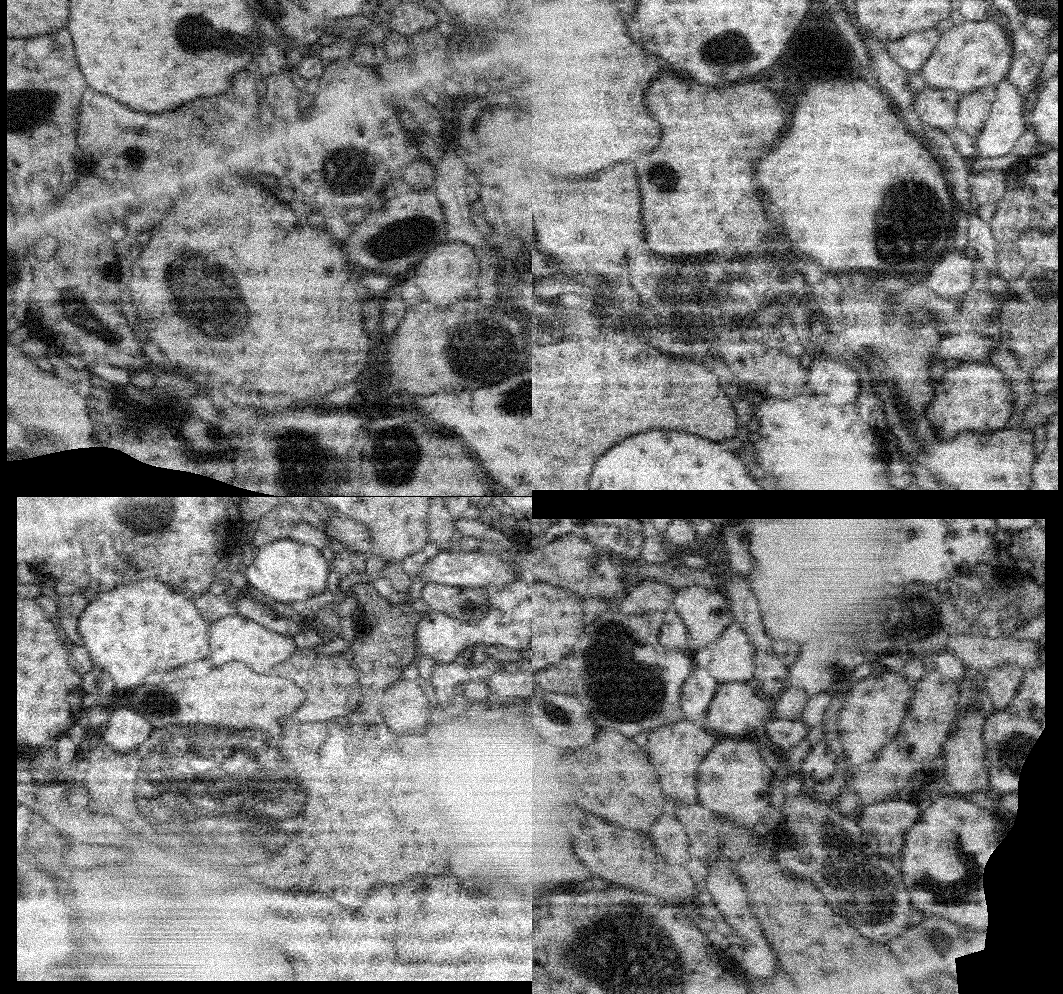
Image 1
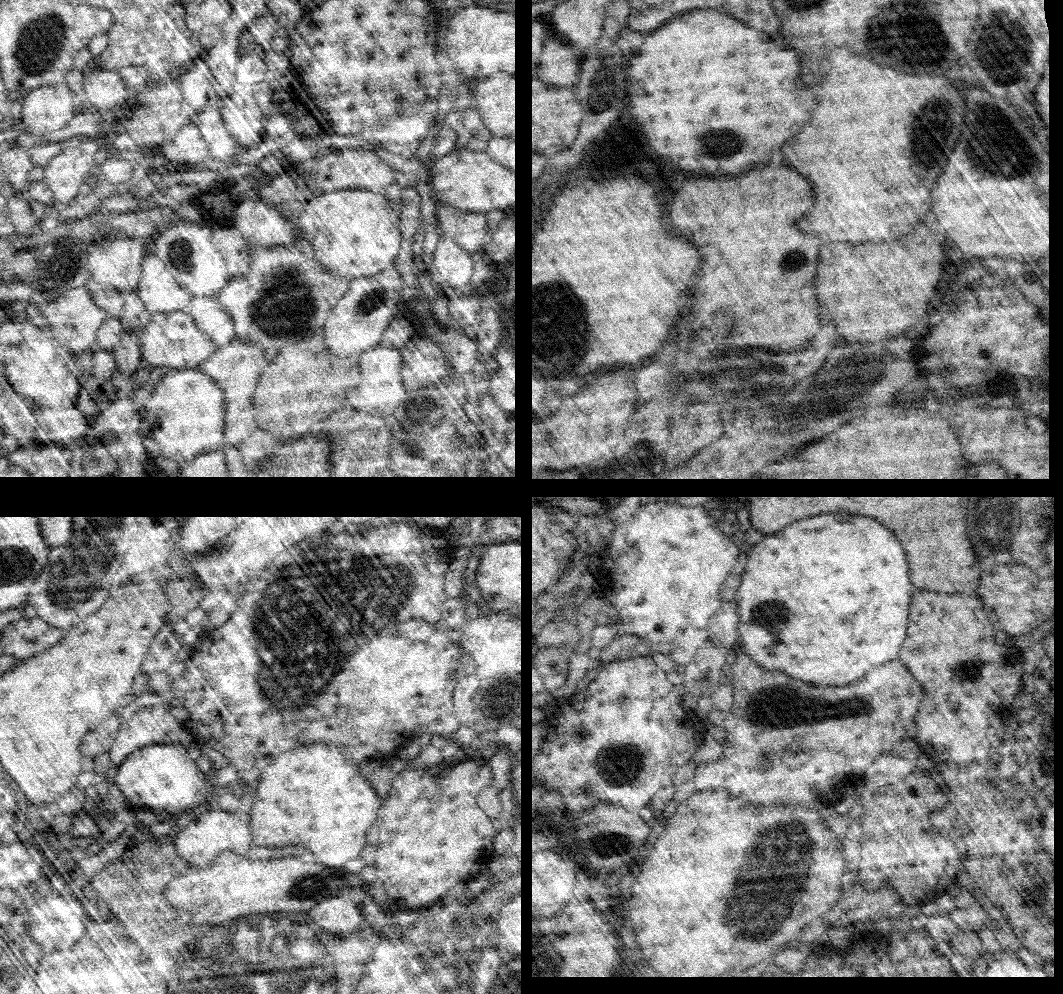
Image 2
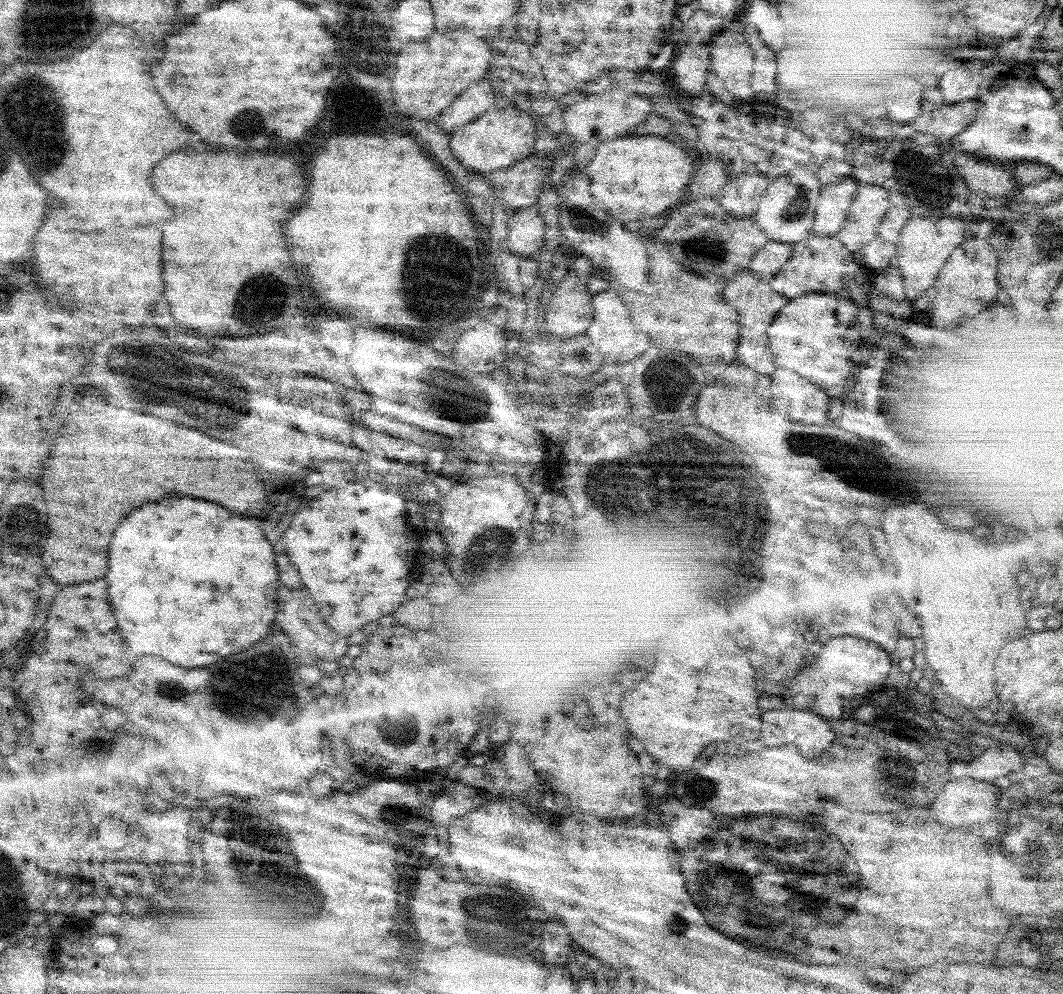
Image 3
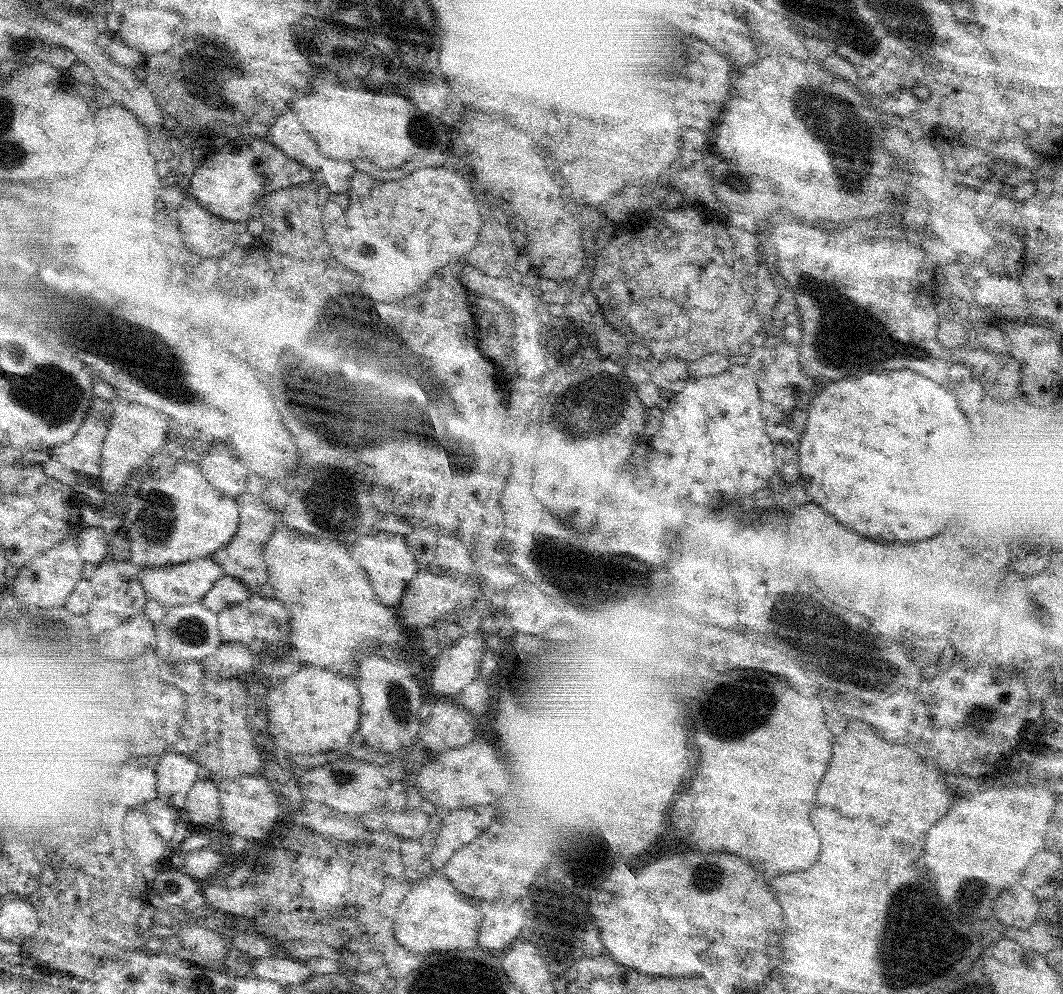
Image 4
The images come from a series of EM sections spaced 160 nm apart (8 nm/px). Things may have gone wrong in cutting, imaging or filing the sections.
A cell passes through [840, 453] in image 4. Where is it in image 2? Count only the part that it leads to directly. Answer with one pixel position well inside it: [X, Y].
[831, 595]

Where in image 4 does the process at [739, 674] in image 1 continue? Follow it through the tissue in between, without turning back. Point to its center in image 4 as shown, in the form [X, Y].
[121, 643]

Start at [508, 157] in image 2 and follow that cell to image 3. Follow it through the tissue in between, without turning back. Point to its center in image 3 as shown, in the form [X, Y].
[478, 98]

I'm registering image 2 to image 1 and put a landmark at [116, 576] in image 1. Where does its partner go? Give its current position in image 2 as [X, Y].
[324, 762]

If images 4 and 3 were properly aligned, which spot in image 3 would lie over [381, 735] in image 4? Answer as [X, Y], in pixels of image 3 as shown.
[574, 162]

